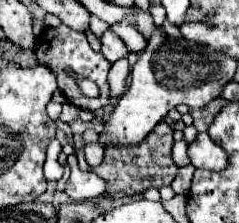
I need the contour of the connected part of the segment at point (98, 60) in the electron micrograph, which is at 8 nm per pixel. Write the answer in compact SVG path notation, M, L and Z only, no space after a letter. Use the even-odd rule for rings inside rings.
M59 25L59 27L55 27L55 29L53 29L53 27L47 27L45 33L37 39L37 53L39 53L39 57L53 69L53 73L57 75L59 91L67 97L69 103L77 105L79 109L89 109L89 111L97 111L97 109L101 109L101 107L107 105L107 101L109 101L107 73L109 73L111 63L103 57L103 53L91 49L91 45L89 45L85 33L79 33L79 31L75 31L75 29L67 27L67 25ZM67 69L73 71L75 75L83 75L83 77L93 79L93 81L99 85L99 89L101 89L101 95L99 95L97 99L89 99L89 97L81 95L81 91L79 91L77 83L75 83L75 77L69 75Z

